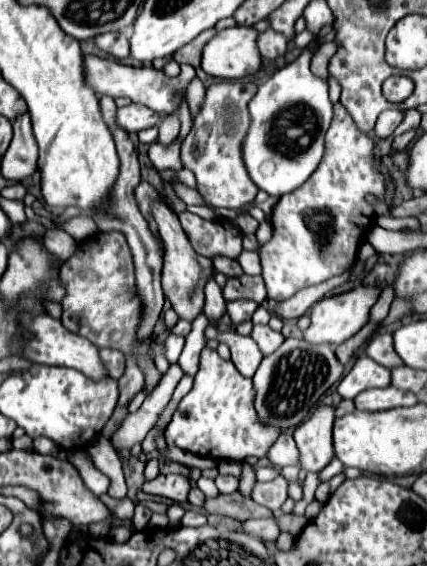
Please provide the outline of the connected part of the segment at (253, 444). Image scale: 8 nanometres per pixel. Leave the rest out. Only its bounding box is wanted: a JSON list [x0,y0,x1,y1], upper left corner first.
[164,347,278,461]

